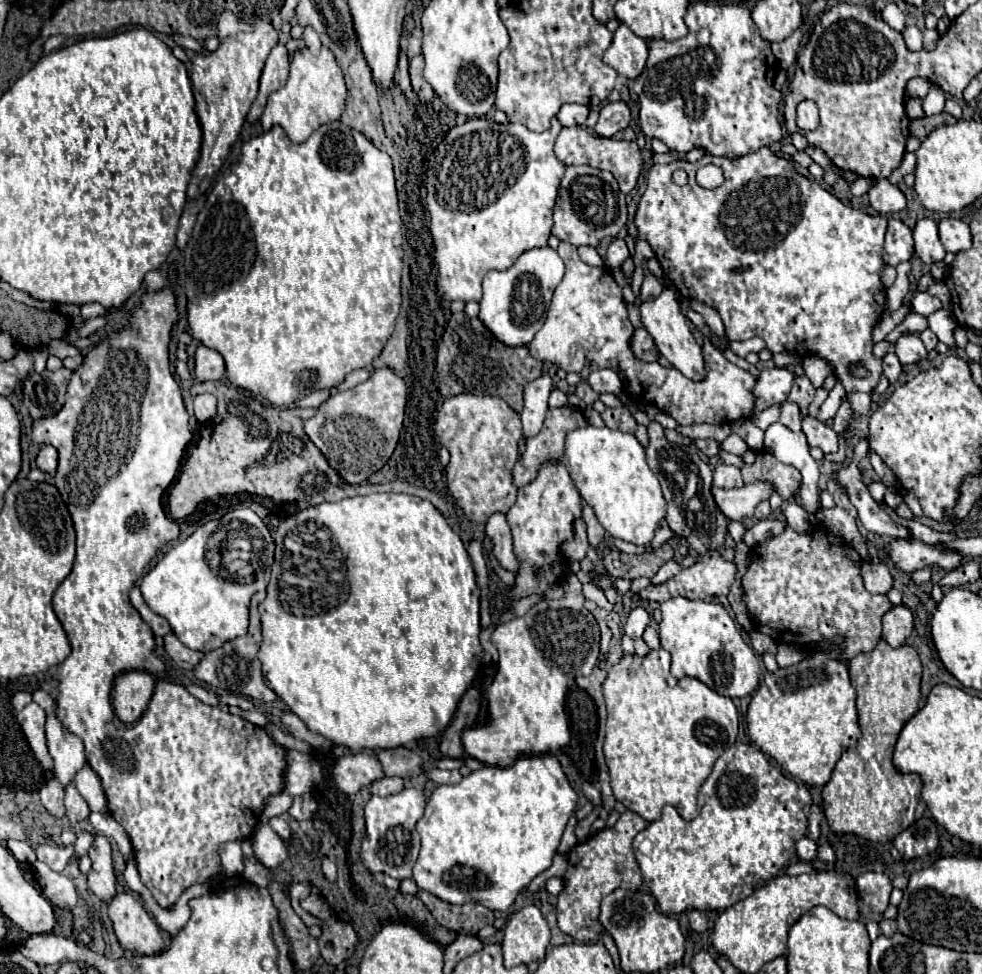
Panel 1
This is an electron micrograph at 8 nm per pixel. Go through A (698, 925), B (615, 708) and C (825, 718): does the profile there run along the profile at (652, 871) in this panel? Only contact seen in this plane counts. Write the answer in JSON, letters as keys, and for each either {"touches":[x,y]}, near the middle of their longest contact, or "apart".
{"A":{"touches":[699,910]},"B":{"touches":[697,793]},"C":{"touches":[777,765]}}

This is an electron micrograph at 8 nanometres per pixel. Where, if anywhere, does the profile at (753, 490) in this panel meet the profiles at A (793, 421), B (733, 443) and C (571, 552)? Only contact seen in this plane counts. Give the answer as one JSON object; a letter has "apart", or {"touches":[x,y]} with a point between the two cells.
{"A":"apart","B":"apart","C":"apart"}

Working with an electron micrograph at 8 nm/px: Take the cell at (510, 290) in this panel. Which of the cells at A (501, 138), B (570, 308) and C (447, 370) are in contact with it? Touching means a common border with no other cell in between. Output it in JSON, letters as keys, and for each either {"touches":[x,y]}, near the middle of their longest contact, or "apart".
{"A":{"touches":[506,268]},"B":{"touches":[552,294]},"C":{"touches":[496,338]}}

